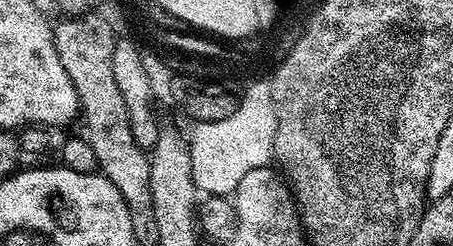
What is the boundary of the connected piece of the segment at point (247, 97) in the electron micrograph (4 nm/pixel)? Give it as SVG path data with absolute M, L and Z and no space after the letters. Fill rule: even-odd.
M256 80L239 100L242 110L233 112L233 116L225 116L225 120L212 122L195 122L192 125L189 149L191 151L191 167L196 191L207 196L234 195L241 179L253 172L253 168L261 168L272 161L275 153L275 133L277 123L272 117L271 96L267 85Z

